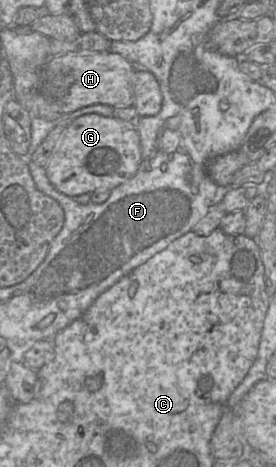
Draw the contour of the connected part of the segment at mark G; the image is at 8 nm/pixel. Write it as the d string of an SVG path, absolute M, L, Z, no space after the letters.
M86 114L63 131L46 164L51 185L69 197L111 191L136 174L141 162L140 137L136 128L114 117Z

